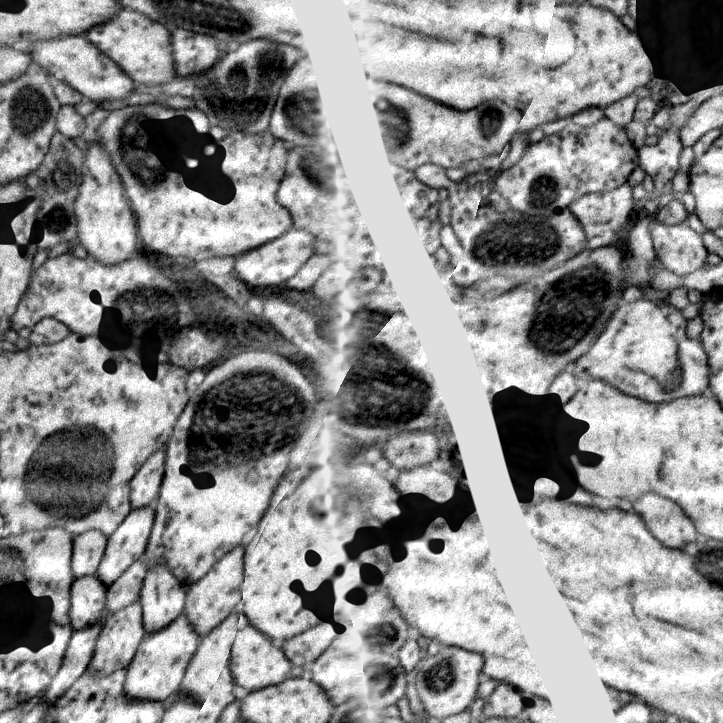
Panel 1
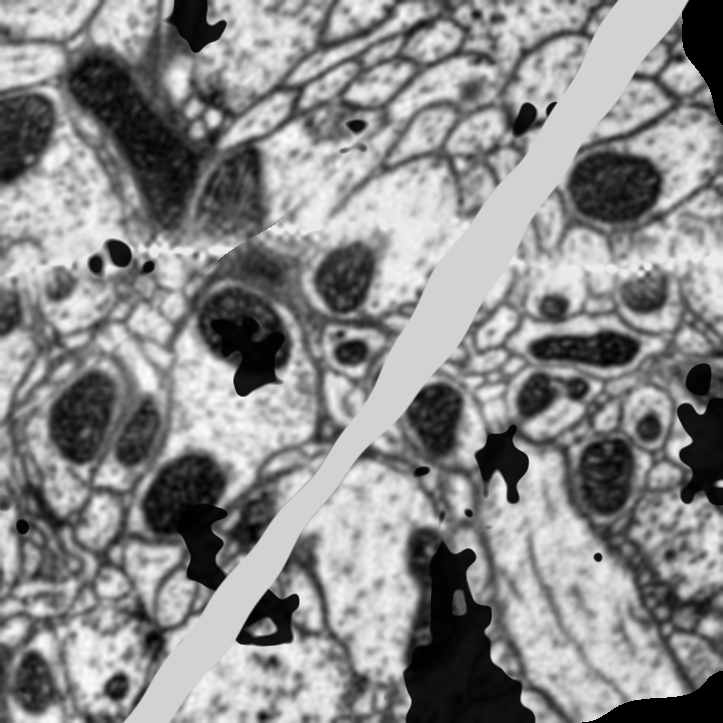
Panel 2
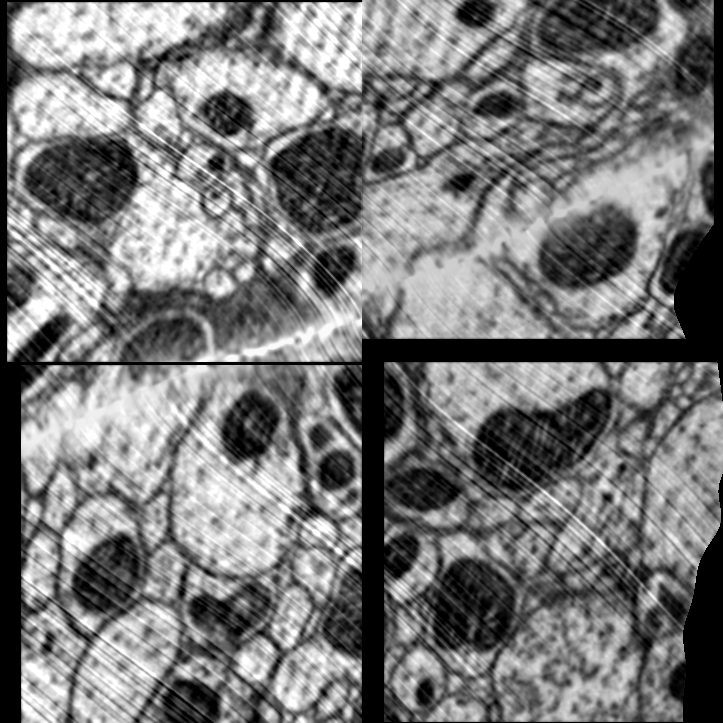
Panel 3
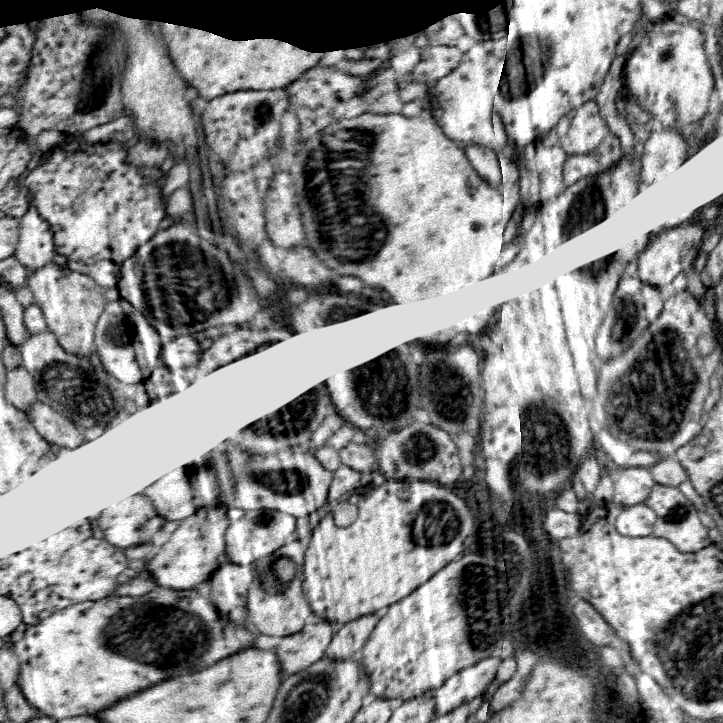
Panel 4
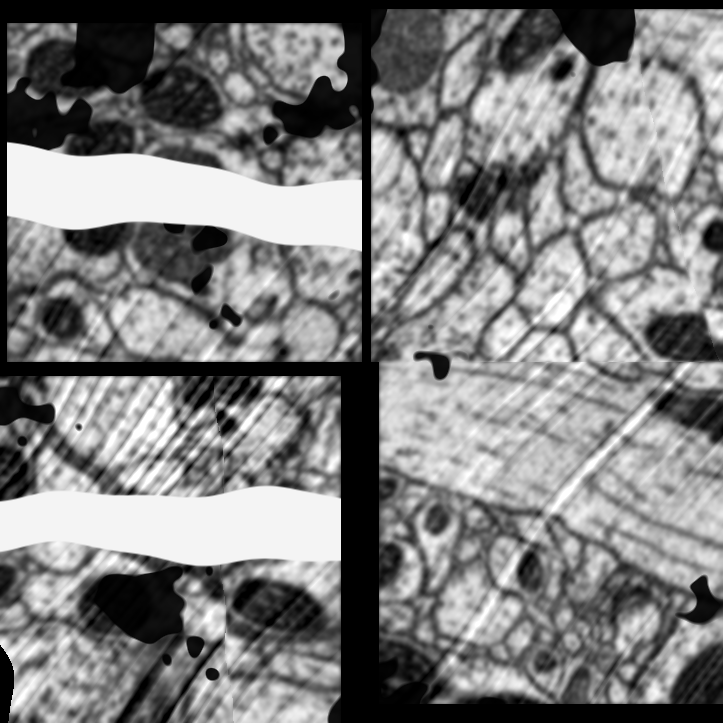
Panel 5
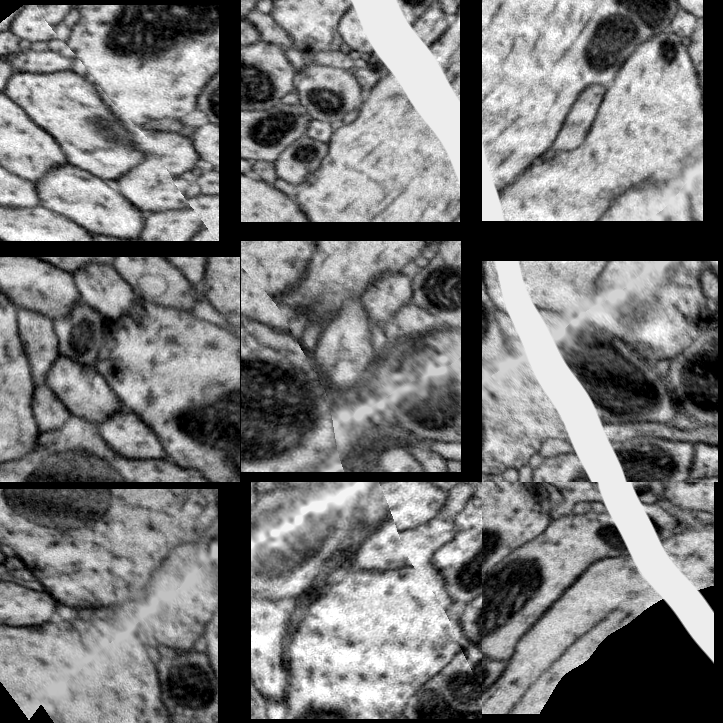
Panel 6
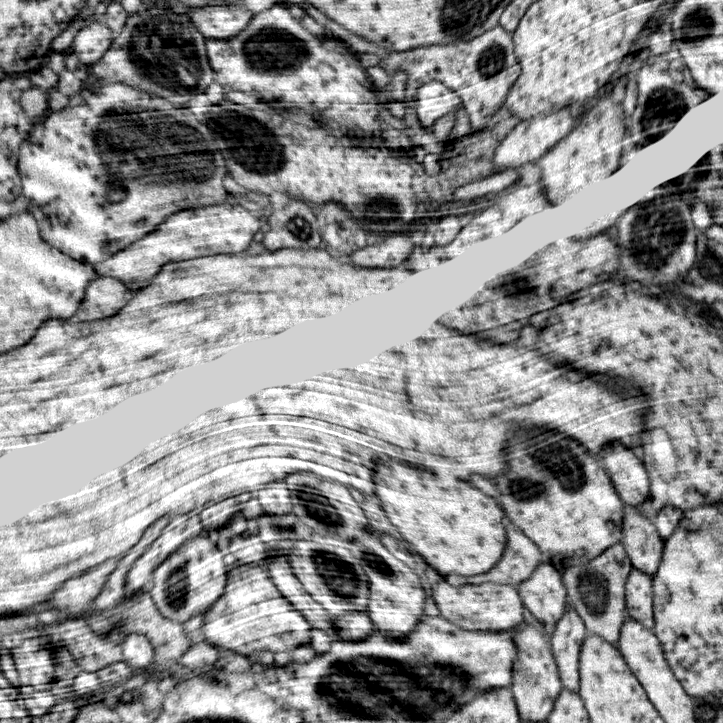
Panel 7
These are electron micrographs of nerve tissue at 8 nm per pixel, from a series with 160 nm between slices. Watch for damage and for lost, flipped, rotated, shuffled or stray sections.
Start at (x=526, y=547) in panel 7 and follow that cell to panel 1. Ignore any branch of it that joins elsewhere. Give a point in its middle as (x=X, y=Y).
(x=256, y=663)

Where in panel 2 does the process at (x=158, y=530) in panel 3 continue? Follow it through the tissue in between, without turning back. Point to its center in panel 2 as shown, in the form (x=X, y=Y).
(x=428, y=130)

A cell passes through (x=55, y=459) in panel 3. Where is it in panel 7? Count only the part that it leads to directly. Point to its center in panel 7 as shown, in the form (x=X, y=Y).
(x=639, y=537)

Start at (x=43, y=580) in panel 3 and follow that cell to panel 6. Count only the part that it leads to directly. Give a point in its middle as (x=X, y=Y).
(x=27, y=280)

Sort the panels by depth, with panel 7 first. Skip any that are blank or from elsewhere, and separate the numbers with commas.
7, 5, 6, 1, 2, 4, 3

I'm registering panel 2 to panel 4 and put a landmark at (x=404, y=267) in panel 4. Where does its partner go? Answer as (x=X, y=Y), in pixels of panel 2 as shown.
(x=388, y=509)

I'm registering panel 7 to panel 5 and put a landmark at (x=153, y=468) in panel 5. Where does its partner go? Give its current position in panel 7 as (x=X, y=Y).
(x=518, y=142)

